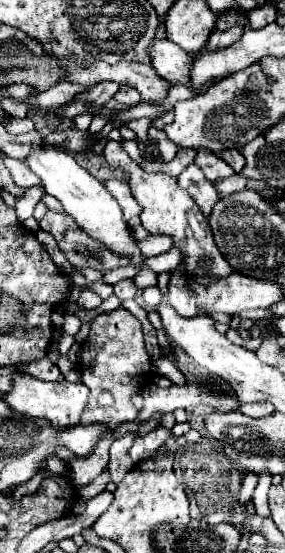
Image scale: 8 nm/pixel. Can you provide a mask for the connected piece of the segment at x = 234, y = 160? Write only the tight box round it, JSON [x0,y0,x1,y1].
[221,148,245,174]

